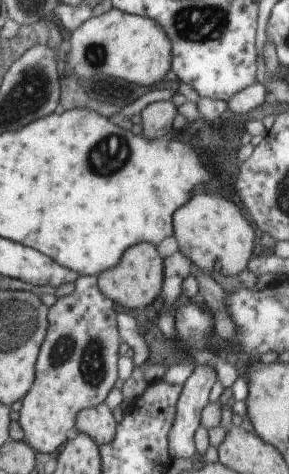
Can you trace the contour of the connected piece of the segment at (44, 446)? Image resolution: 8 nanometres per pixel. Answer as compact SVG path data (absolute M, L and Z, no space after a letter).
M82 276L77 278L75 282L74 291L68 295L57 298L56 303L50 307L50 338L46 339L46 346L42 347L42 358L37 358L38 361L38 382L34 383L34 390L30 390L30 394L26 393L23 398L22 407L19 410L20 417L19 423L24 431L26 440L30 443L30 446L36 452L55 452L58 448L66 442L68 438L68 430L74 428L74 422L76 420L76 414L80 413L84 408L94 408L101 405L104 402L104 398L108 396L108 392L114 388L116 380L118 380L118 346L120 346L120 336L118 336L118 328L116 328L116 312L114 312L113 300L110 300L105 293L100 289L100 286L96 286L96 276Z

